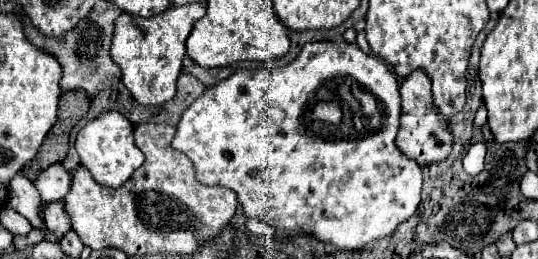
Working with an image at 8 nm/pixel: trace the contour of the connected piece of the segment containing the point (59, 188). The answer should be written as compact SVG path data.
M53 164L43 170L33 184L41 196L41 204L51 204L63 200L63 196L69 192L71 172L67 172L61 164Z

